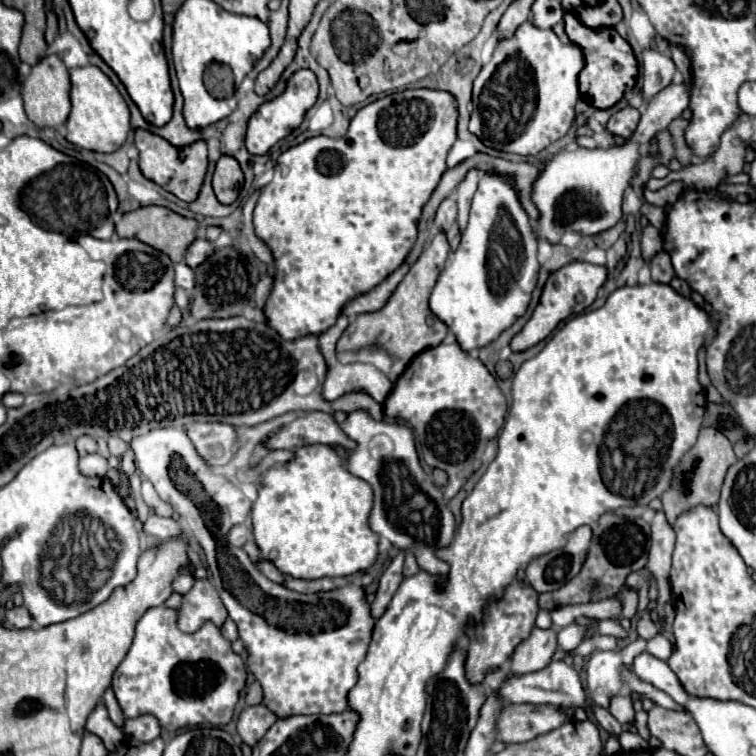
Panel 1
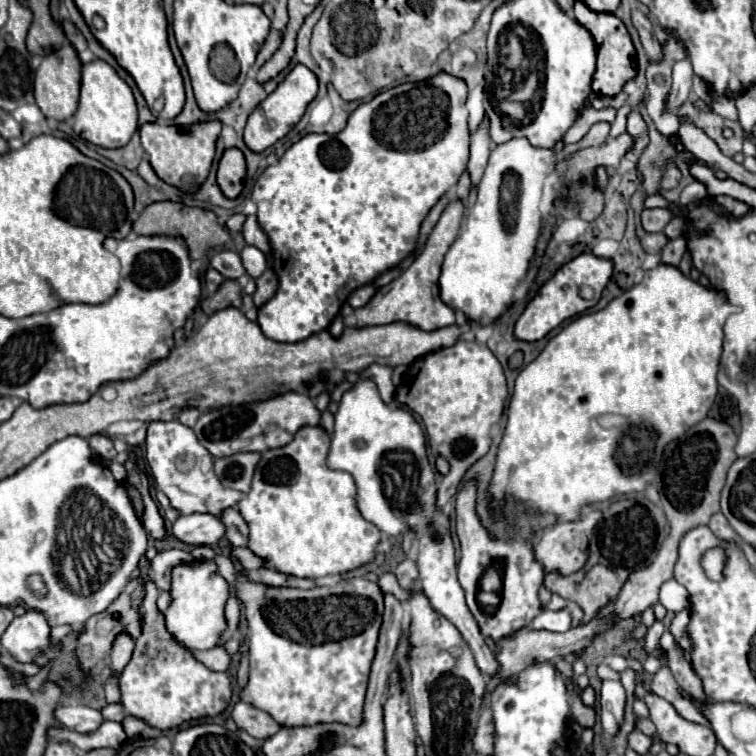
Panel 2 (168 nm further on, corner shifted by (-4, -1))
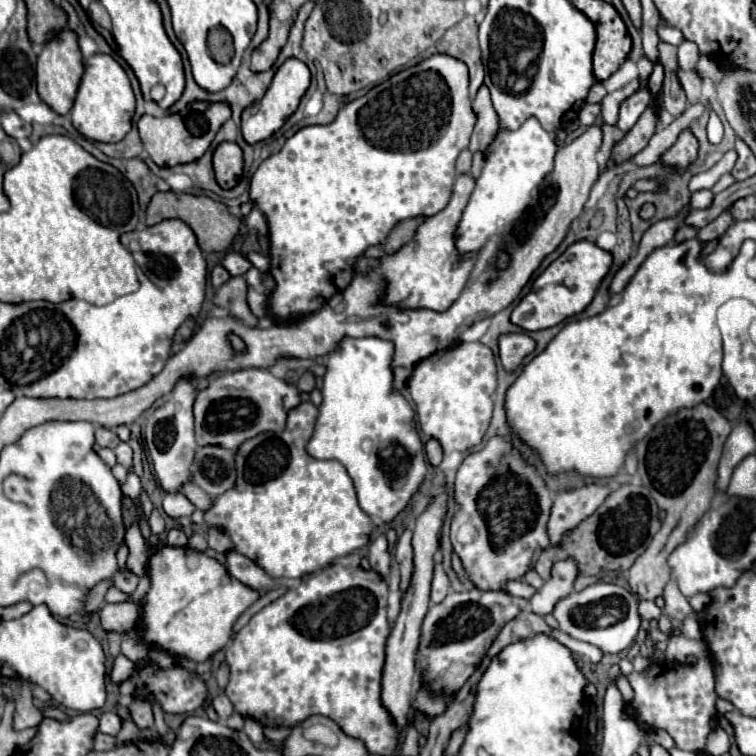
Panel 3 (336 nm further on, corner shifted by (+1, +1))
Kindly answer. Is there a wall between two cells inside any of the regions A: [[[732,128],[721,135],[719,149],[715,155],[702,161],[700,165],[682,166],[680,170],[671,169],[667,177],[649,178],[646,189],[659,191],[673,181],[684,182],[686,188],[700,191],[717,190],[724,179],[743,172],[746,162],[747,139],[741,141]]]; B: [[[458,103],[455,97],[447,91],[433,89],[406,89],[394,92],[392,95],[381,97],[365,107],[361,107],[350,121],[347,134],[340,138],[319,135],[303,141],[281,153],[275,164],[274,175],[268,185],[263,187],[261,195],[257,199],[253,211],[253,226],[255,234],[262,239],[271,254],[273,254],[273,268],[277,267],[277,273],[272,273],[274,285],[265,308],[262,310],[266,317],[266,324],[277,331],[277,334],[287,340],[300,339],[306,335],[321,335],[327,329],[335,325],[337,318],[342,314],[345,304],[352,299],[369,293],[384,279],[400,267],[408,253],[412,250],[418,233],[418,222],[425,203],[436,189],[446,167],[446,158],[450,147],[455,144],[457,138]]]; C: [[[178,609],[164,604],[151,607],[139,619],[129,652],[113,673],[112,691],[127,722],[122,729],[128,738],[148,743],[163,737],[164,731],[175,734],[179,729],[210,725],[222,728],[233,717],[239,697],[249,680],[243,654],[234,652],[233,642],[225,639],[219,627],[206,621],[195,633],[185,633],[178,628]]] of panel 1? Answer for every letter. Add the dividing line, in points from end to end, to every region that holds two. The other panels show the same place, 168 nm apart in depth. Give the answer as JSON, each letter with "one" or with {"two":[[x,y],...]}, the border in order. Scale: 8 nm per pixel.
{"A":"one","B":"one","C":{"two":[[128,718],[141,714],[152,714],[163,731]]}}

